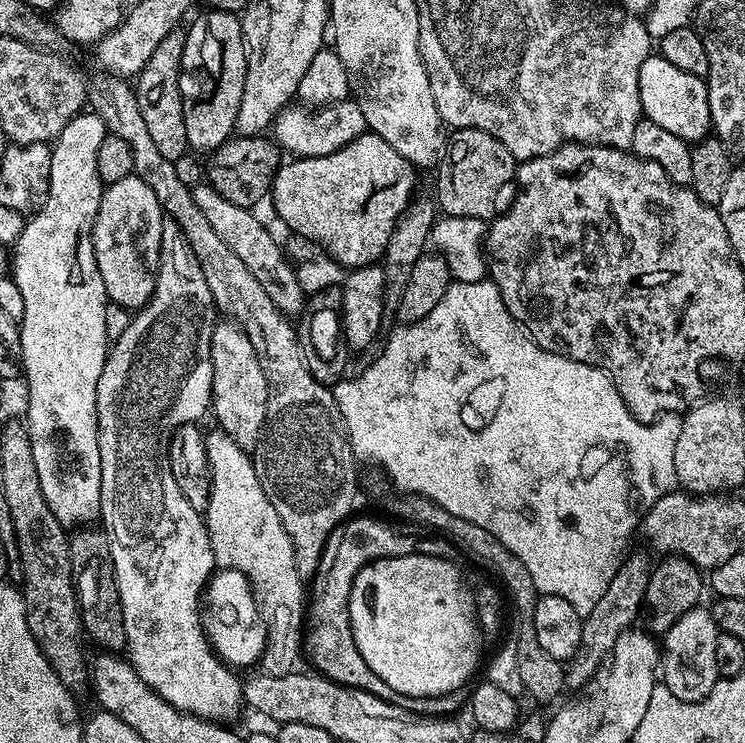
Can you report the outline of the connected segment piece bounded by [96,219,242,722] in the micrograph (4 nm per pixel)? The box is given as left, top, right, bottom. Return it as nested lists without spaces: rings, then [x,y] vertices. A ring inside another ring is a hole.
[[[165,219],[164,225],[162,226],[162,242],[160,243],[160,265],[158,266],[158,274],[156,275],[156,285],[154,286],[154,294],[144,304],[144,307],[139,309],[129,319],[126,330],[122,330],[122,334],[119,338],[108,349],[108,356],[104,360],[102,366],[102,378],[98,378],[98,390],[96,391],[96,417],[98,418],[98,446],[100,447],[100,462],[101,462],[101,478],[102,484],[100,486],[100,515],[99,519],[104,520],[102,525],[103,531],[106,533],[109,539],[109,554],[112,556],[113,562],[113,573],[116,576],[117,592],[120,595],[120,602],[122,608],[122,618],[125,620],[125,630],[127,638],[126,656],[132,665],[132,669],[137,672],[142,682],[146,682],[146,686],[150,686],[160,695],[163,700],[170,706],[174,706],[180,712],[189,712],[191,716],[199,716],[202,720],[210,720],[213,722],[232,722],[232,720],[241,715],[242,712],[242,684],[238,679],[236,681],[237,674],[228,664],[224,662],[213,651],[212,645],[209,643],[208,636],[204,632],[204,624],[201,620],[202,615],[202,593],[205,591],[206,585],[211,580],[214,573],[214,569],[217,567],[216,559],[212,553],[212,547],[210,546],[210,538],[208,537],[208,526],[204,523],[203,515],[197,509],[190,506],[190,502],[186,502],[186,498],[182,494],[182,490],[178,490],[178,482],[174,482],[174,476],[172,474],[172,467],[168,465],[168,441],[172,439],[172,435],[180,428],[183,424],[194,424],[203,421],[203,416],[209,415],[212,406],[212,363],[210,362],[210,338],[212,337],[212,329],[218,320],[218,309],[212,302],[212,295],[210,294],[210,286],[206,286],[206,278],[202,275],[202,266],[198,266],[198,258],[192,256],[190,246],[186,242],[186,238],[180,232],[180,227],[170,219]]]

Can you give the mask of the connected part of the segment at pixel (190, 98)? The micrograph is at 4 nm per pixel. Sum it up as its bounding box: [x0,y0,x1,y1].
[180,10,246,154]

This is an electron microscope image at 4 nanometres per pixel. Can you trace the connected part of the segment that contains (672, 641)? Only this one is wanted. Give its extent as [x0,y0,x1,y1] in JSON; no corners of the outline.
[662,606,721,702]

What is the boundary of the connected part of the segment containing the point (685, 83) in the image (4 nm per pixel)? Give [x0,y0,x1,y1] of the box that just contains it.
[638,54,712,142]

